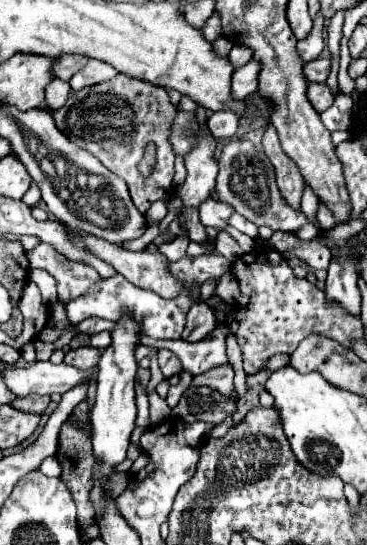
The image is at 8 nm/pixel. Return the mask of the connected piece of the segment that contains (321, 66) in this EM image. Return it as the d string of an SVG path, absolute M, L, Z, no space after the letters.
M319 57L313 59L309 63L305 63L303 73L307 77L307 81L317 81L317 83L325 83L331 71L331 59L329 57Z

